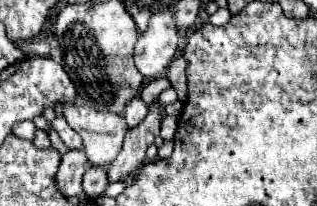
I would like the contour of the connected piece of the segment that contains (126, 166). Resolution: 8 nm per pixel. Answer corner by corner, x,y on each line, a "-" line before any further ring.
154,100
148,106
146,118
138,126
134,126
126,132
124,146
122,146
118,158
108,168
110,184
124,182
132,170
138,170
146,162
146,148
150,144
154,144
154,138
160,132
160,120
162,120
162,104
158,100

